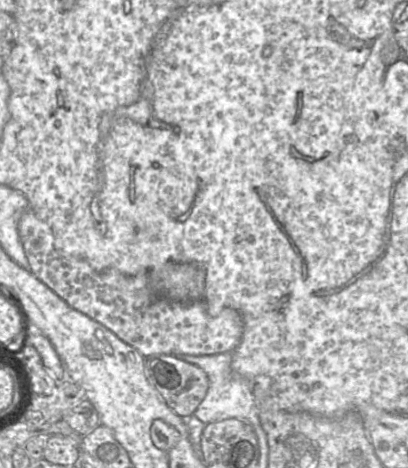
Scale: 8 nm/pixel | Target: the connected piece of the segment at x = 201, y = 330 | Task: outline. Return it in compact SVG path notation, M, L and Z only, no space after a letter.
M30 208L21 217L18 232L30 271L70 307L104 325L142 356L214 355L230 353L238 345L243 331L238 311L158 298L146 287L145 279L131 278L116 269L95 271L84 258L59 251L49 225Z

